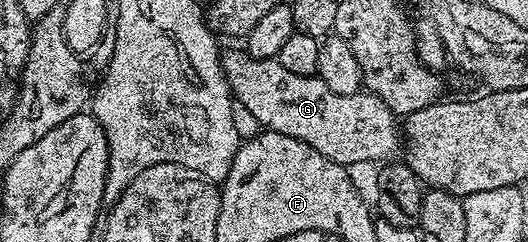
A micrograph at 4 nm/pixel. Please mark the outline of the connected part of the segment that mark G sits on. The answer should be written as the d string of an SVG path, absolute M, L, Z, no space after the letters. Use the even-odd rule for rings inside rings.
M242 49L239 50L231 50L228 54L226 51L222 55L223 72L231 85L234 101L245 104L245 108L249 108L253 116L257 116L260 127L290 138L298 138L306 146L313 147L328 162L334 162L336 166L344 168L352 168L351 166L357 165L358 162L382 163L392 157L390 154L398 146L400 149L401 126L400 123L399 126L395 123L397 115L376 94L360 92L341 96L333 92L333 88L329 88L329 84L325 84L318 76L314 78L297 76L294 72L289 72L289 68L282 66L276 59L255 58Z

